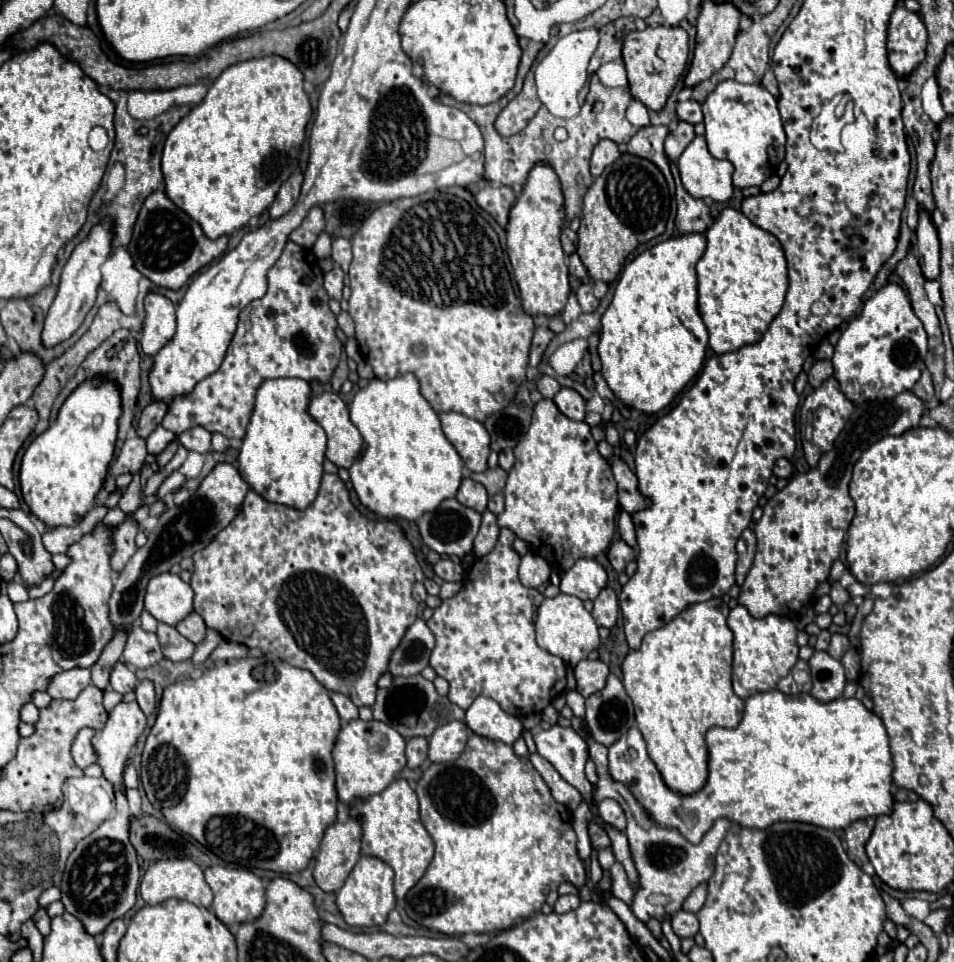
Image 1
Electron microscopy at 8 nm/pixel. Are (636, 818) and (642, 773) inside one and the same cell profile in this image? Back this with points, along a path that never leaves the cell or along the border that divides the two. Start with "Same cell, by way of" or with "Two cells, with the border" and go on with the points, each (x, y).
Two cells, with the border (614, 780), (624, 784), (643, 807), (645, 814), (651, 819), (651, 822), (662, 828)

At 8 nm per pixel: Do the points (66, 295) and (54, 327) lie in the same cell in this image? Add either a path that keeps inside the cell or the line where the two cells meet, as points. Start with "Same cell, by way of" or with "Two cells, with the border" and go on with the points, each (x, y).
Same cell, by way of (59, 311)

